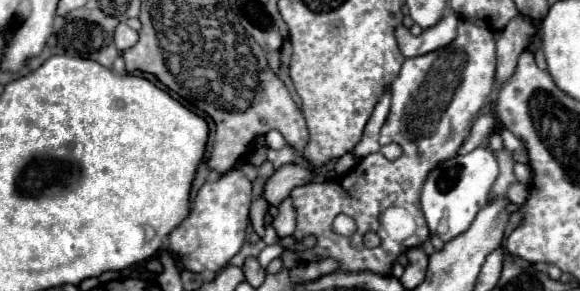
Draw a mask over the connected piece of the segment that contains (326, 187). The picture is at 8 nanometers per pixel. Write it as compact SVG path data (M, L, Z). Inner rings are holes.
M467 19L459 21L457 37L449 45L445 45L437 51L425 53L421 57L405 59L405 63L401 67L401 73L395 79L393 89L391 89L391 95L393 95L391 111L389 111L389 117L387 117L387 121L381 129L381 139L379 139L381 145L389 145L389 143L401 145L401 149L403 149L401 157L397 157L395 161L389 161L389 159L385 159L385 155L381 151L371 153L371 155L363 157L355 165L355 169L349 171L343 179L339 177L339 179L333 179L333 181L309 183L309 185L303 185L303 187L295 187L291 191L291 199L293 199L295 211L297 211L297 229L295 229L293 235L297 239L303 239L307 235L317 237L315 249L303 251L301 257L305 261L315 261L317 257L335 257L341 263L341 267L339 267L341 271L365 271L365 269L369 269L373 273L379 273L379 275L389 275L391 265L393 265L393 261L397 259L399 253L407 251L413 245L421 245L429 237L429 227L427 227L427 223L423 219L423 213L421 213L421 207L419 207L419 197L421 197L423 183L425 183L429 171L437 163L457 155L457 149L461 147L461 143L469 135L469 129L471 129L471 123L473 123L475 115L489 101L491 91L493 91L493 83L495 83L495 39L493 39L493 33L487 27L479 27L479 25L475 25ZM389 207L403 207L415 219L415 233L409 239L405 239L403 243L393 241L385 231L381 231L379 217ZM339 213L345 213L345 215L355 219L357 231L351 237L343 237L343 235L333 231L333 219ZM367 231L375 231L375 233L381 235L381 245L379 247L367 249L363 245L363 235Z

